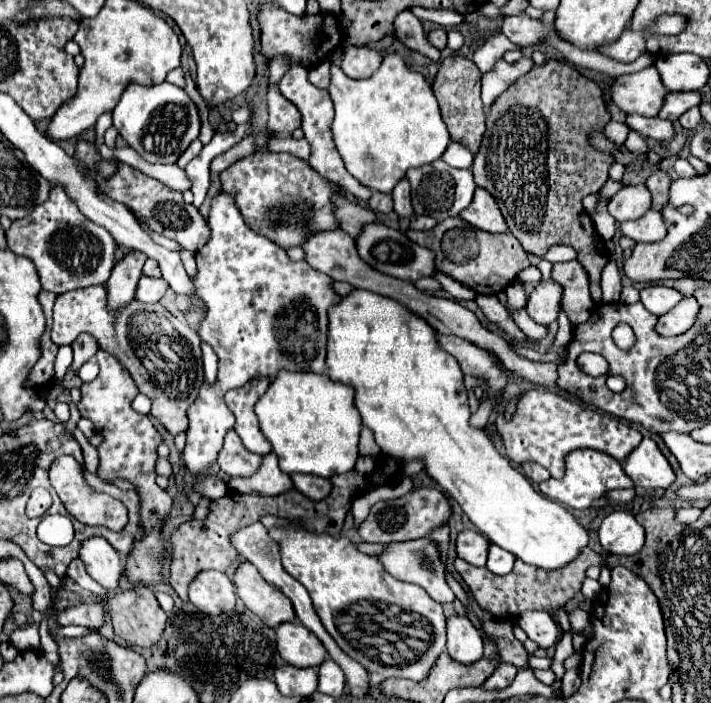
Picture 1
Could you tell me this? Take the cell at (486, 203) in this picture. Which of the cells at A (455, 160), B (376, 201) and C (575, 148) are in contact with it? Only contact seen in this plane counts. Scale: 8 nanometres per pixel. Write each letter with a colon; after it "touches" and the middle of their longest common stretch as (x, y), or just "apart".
A: apart
B: apart
C: touches (496, 204)

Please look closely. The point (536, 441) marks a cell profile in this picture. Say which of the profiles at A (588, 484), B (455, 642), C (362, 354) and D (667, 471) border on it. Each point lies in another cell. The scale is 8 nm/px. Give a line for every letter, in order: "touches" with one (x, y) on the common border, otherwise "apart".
A: touches (585, 448)
B: apart
C: touches (510, 459)
D: touches (633, 450)

